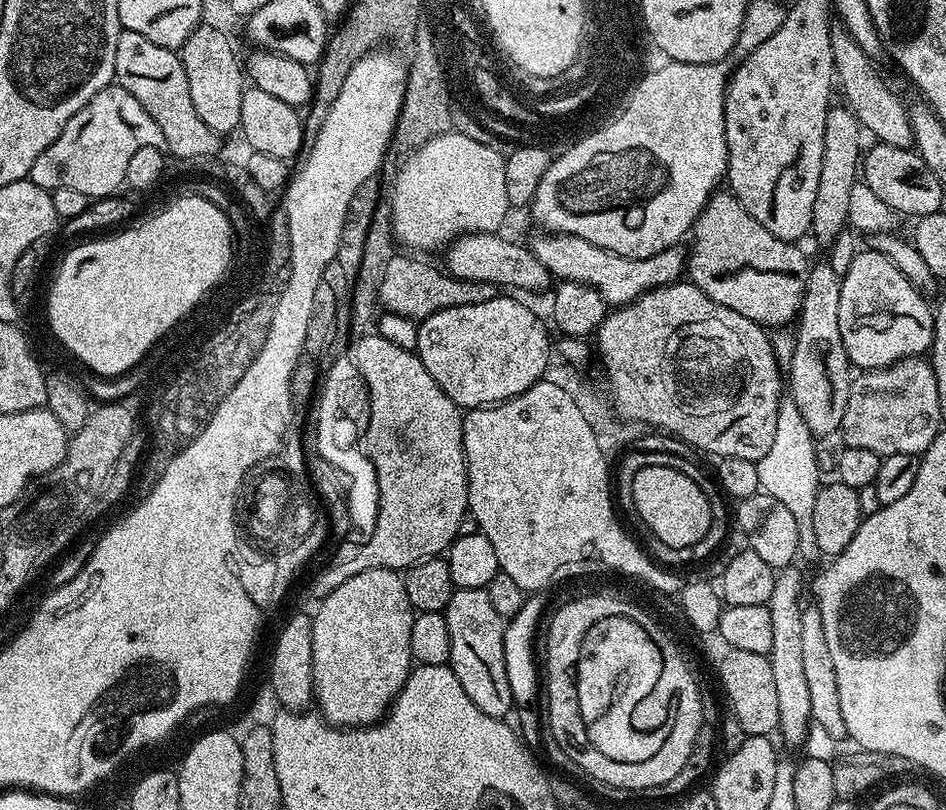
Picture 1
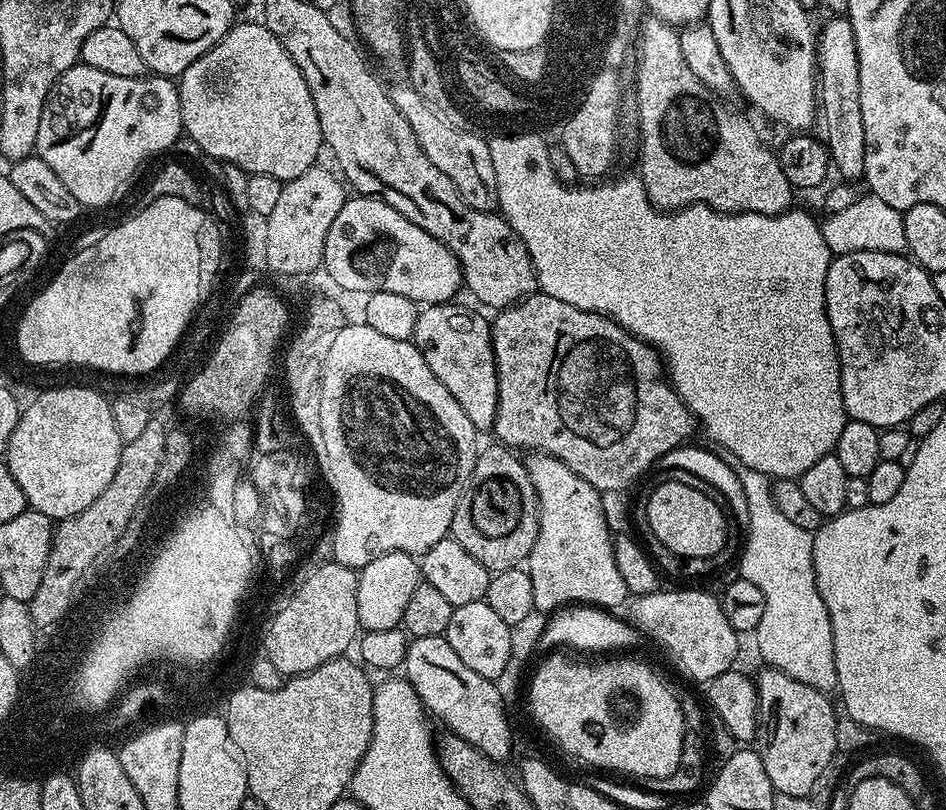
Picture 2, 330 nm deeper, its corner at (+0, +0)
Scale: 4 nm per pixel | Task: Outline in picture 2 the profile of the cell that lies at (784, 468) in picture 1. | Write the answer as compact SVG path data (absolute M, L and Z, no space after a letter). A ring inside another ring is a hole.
M529 134L529 135L515 135L515 136L495 136L495 135L493 135L493 136L492 136L492 137L491 137L491 140L490 140L490 143L491 143L491 145L492 145L492 165L493 165L493 166L494 166L494 178L495 178L495 179L496 179L496 203L497 203L497 205L498 205L498 212L499 212L499 214L500 214L500 215L501 215L501 216L503 216L503 217L504 217L504 219L505 219L505 220L507 220L507 221L508 221L508 223L510 223L510 224L511 224L511 225L512 225L512 227L513 227L513 228L515 228L515 229L517 229L517 230L518 230L518 231L519 231L519 234L520 234L520 236L521 236L521 240L522 240L522 242L524 242L524 243L525 243L525 246L526 246L526 250L528 250L528 251L529 251L529 253L530 253L530 255L532 255L532 260L533 260L533 268L534 268L534 270L535 270L535 271L536 271L536 283L537 283L537 285L538 285L538 288L539 288L539 291L541 291L541 292L543 292L543 293L544 293L544 295L545 295L545 296L549 296L549 297L550 297L550 298L558 298L558 302L566 302L566 303L567 303L567 304L569 304L569 305L570 305L570 306L578 306L578 310L586 310L586 311L587 311L587 312L602 312L602 313L604 313L604 315L605 315L605 316L607 316L607 317L608 317L608 319L610 319L610 320L615 320L615 321L616 321L616 323L618 323L618 324L620 324L620 325L621 325L621 326L623 326L623 328L625 328L625 329L626 329L626 331L628 331L628 332L630 332L630 333L632 333L632 335L634 335L634 336L636 336L636 337L638 337L638 338L639 338L639 339L640 339L640 340L644 340L644 341L646 341L646 342L647 342L647 344L650 344L650 345L652 345L652 347L653 347L653 348L655 348L655 349L656 349L656 351L657 351L657 352L659 352L659 353L660 353L660 355L661 355L661 357L663 357L663 359L664 359L664 360L665 360L665 361L666 361L666 376L667 376L667 379L668 379L668 380L669 380L669 381L670 381L670 383L671 383L671 385L672 385L672 388L673 388L673 389L674 389L674 390L675 390L675 392L676 392L676 393L677 393L677 394L678 394L678 398L682 398L682 402L683 402L683 403L684 403L684 405L686 405L686 406L687 406L687 408L689 408L689 410L690 410L690 411L691 411L691 412L692 412L692 415L693 415L693 416L695 416L695 417L696 417L696 423L697 423L697 425L699 425L699 427L700 427L700 428L701 428L701 429L702 429L702 432L703 432L703 428L704 428L704 432L705 432L705 434L706 434L706 435L708 435L708 436L709 436L709 438L710 438L710 439L712 439L712 440L713 440L713 442L712 442L712 441L711 441L711 443L712 443L712 444L713 444L713 445L716 445L716 444L721 444L721 446L722 446L722 447L724 447L724 448L725 448L725 450L724 450L724 449L723 449L723 451L724 451L724 452L725 452L725 453L727 453L727 455L728 455L728 456L729 456L729 457L731 457L731 459L732 459L732 460L733 460L733 461L736 461L736 462L739 462L739 463L741 463L741 464L745 464L745 465L746 465L746 466L750 466L750 470L758 470L758 471L759 471L759 472L761 472L761 474L762 474L762 475L764 475L764 476L767 476L767 477L769 477L769 478L771 478L771 479L772 479L772 480L773 480L773 481L777 481L777 480L794 480L794 479L797 479L797 478L799 478L799 477L801 477L801 476L804 476L804 475L805 475L805 474L806 474L806 470L810 470L810 466L814 466L814 462L818 462L818 458L822 458L822 457L823 457L823 456L827 456L827 455L829 455L829 453L831 453L831 452L832 452L832 451L833 451L833 449L835 449L835 446L836 446L836 443L837 443L837 442L838 442L838 434L842 434L842 426L843 426L843 425L844 425L844 424L845 424L845 422L846 422L846 413L845 413L845 411L844 411L844 403L843 403L843 402L842 402L842 390L841 390L841 389L840 389L840 357L839 357L839 356L837 356L837 354L836 354L836 343L835 343L835 342L834 342L834 334L833 334L833 333L832 333L832 331L831 331L831 330L830 330L830 318L829 318L829 317L828 317L828 315L827 315L827 314L826 314L826 294L825 294L825 293L824 293L824 283L825 283L825 282L826 282L826 274L827 274L827 273L828 273L828 267L830 267L830 266L831 266L831 265L832 265L832 262L833 262L833 259L834 259L834 257L833 257L833 255L832 255L832 251L831 251L831 250L830 250L830 249L828 249L828 247L827 247L827 246L826 246L826 238L822 238L822 230L821 230L821 229L820 229L820 224L819 224L819 223L818 223L818 222L817 222L817 220L816 220L816 221L815 221L815 220L814 220L814 219L813 219L813 218L812 218L812 216L811 216L811 214L810 214L810 213L808 213L808 212L796 212L796 211L797 211L797 210L789 210L789 211L786 211L786 212L782 212L782 213L780 213L780 215L778 215L778 216L767 216L767 215L766 215L766 214L762 214L762 213L761 213L761 212L716 212L716 211L714 211L714 209L712 209L712 208L711 208L711 207L710 207L710 206L706 206L706 205L705 205L705 204L691 204L691 205L690 205L690 206L686 206L686 207L685 207L685 208L677 208L677 209L675 209L675 210L668 210L668 211L664 211L664 210L661 210L661 209L659 209L659 208L655 208L655 206L653 206L653 205L652 205L652 203L651 203L651 202L650 202L650 198L649 198L649 197L648 197L648 195L647 195L647 194L646 194L646 190L645 190L645 189L644 189L644 183L643 183L643 182L641 182L641 180L640 180L640 177L639 177L639 175L636 175L636 174L632 174L632 176L624 176L624 177L622 177L622 178L621 178L621 180L612 180L612 181L610 181L610 182L609 182L609 184L600 184L600 183L604 183L604 182L596 182L596 183L593 183L593 184L596 184L596 185L594 185L594 186L593 186L593 188L572 188L572 187L576 187L576 186L569 186L569 185L568 185L568 184L567 184L567 183L565 183L565 181L563 181L563 180L561 180L561 179L560 179L560 177L559 177L559 176L556 176L556 175L555 175L555 174L554 174L554 169L552 169L552 167L550 167L550 154L549 154L549 153L548 153L548 149L549 149L549 145L548 145L548 144L547 144L547 143L545 143L545 144L544 144L544 140L543 140L543 138L542 138L542 137L540 137L540 136L542 136L542 135L540 135L540 134Z

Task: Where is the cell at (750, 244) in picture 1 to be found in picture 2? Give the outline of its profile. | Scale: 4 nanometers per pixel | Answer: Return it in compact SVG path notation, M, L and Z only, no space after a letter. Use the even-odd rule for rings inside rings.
M654 15L641 19L639 23L638 47L640 46L640 61L636 64L636 116L640 119L640 169L638 175L644 183L646 194L655 208L661 210L675 210L685 208L691 204L705 204L716 212L761 212L767 216L778 216L782 212L789 211L793 207L792 195L794 189L792 184L782 174L779 155L772 152L760 141L756 128L740 112L735 112L728 104L723 104L723 99L718 98L717 93L709 90L686 66L686 58L682 58L682 46L677 29L660 20Z

